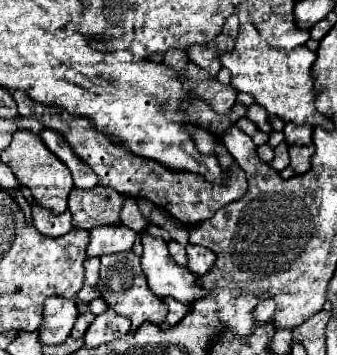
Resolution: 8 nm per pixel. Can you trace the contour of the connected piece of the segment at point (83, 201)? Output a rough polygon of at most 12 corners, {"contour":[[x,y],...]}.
{"contour":[[74,188],[68,210],[76,228],[120,224],[122,194]]}

